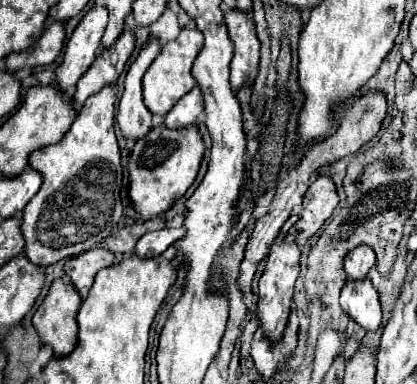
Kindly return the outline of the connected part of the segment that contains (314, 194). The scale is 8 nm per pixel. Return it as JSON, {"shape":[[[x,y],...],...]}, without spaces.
{"shape":[[[316,177],[314,183],[308,187],[306,195],[304,195],[304,211],[302,217],[298,219],[296,215],[291,215],[290,219],[284,223],[279,238],[283,239],[288,235],[288,231],[296,229],[296,233],[302,233],[306,239],[314,237],[318,233],[318,229],[322,227],[322,223],[332,215],[332,211],[338,205],[338,195],[336,195],[336,187],[332,183],[330,177]]]}

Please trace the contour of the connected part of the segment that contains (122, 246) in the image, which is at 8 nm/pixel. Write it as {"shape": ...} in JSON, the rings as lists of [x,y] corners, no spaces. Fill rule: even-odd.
{"shape":[[[154,217],[150,221],[144,221],[144,223],[134,223],[130,227],[124,227],[120,229],[118,233],[110,235],[106,239],[106,249],[112,251],[112,253],[134,253],[134,247],[138,243],[138,239],[142,235],[146,235],[148,231],[158,231],[158,229],[164,229],[164,219],[162,217]]]}

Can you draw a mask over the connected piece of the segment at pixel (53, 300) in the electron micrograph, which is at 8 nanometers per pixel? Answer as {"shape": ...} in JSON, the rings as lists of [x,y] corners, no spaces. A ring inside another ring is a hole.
{"shape":[[[54,279],[48,295],[32,317],[34,329],[44,345],[54,349],[54,355],[68,355],[74,351],[78,341],[76,313],[80,309],[80,295],[62,279]]]}

